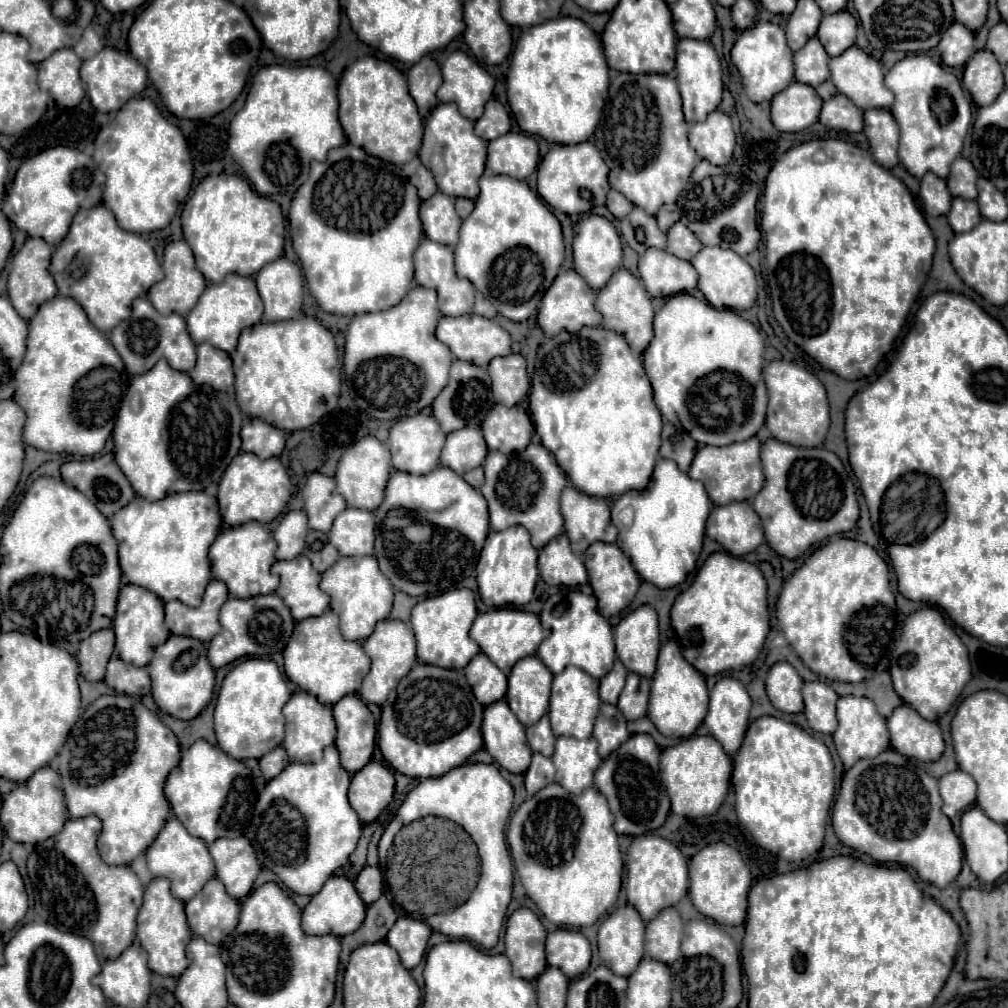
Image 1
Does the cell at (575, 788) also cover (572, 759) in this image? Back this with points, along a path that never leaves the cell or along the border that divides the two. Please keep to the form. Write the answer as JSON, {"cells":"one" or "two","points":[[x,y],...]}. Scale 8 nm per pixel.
{"cells":"one","points":[[572,785]]}

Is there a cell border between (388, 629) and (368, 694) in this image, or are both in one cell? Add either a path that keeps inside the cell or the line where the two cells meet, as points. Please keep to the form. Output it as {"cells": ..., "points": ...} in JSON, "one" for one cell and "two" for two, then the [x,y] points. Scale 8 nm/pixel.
{"cells":"one","points":[[391,653],[374,694]]}

